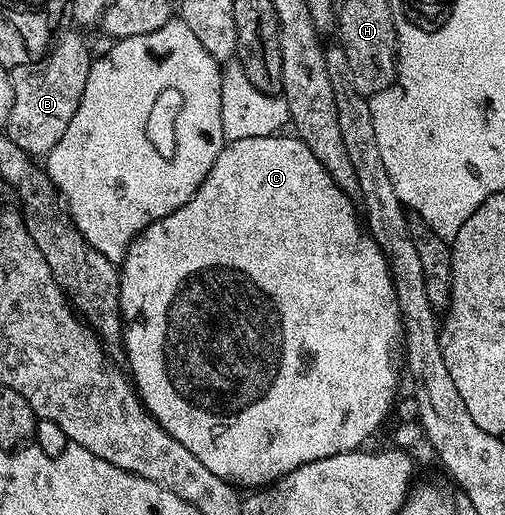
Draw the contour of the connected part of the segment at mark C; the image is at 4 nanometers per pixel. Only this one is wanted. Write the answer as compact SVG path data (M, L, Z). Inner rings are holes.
M267 135L228 141L217 156L209 176L205 176L205 180L199 185L194 196L169 216L146 226L140 232L139 237L131 241L131 246L119 266L119 287L121 288L119 299L123 313L121 346L122 349L127 349L127 362L131 365L129 374L133 379L133 385L139 399L146 406L147 411L157 420L157 424L161 424L161 428L165 428L165 432L169 432L169 436L173 436L173 440L185 444L185 448L189 448L189 452L193 452L193 456L197 456L197 460L201 460L201 464L205 464L205 468L209 468L209 472L213 472L213 476L221 476L221 480L231 483L236 488L244 488L243 486L266 488L271 483L279 481L289 472L293 472L313 460L325 460L325 456L348 454L350 450L360 449L366 443L363 441L386 420L387 413L390 412L391 405L395 402L395 393L399 390L399 374L401 378L400 367L399 370L395 367L395 342L397 346L401 338L403 317L399 315L399 298L395 295L395 284L391 279L391 268L387 264L387 257L383 255L379 245L371 239L370 233L365 229L364 223L357 213L357 206L352 195L346 194L341 188L337 188L333 176L329 176L329 172L325 172L325 168L321 168L321 160L317 160L317 156L313 156L313 152L309 152L309 148L300 138L283 137Z

